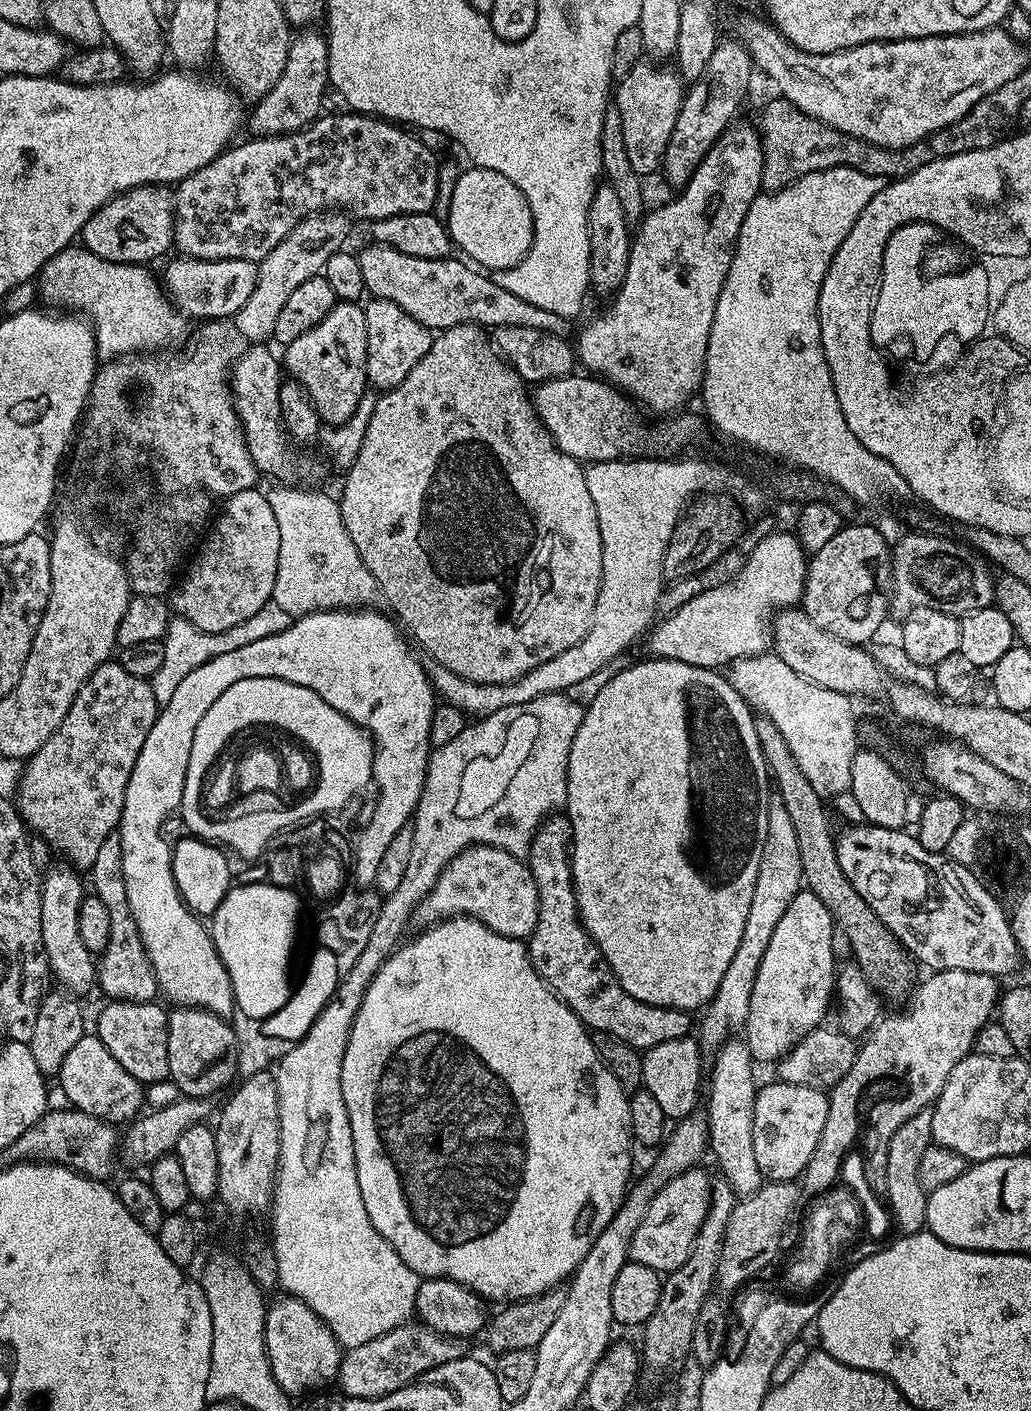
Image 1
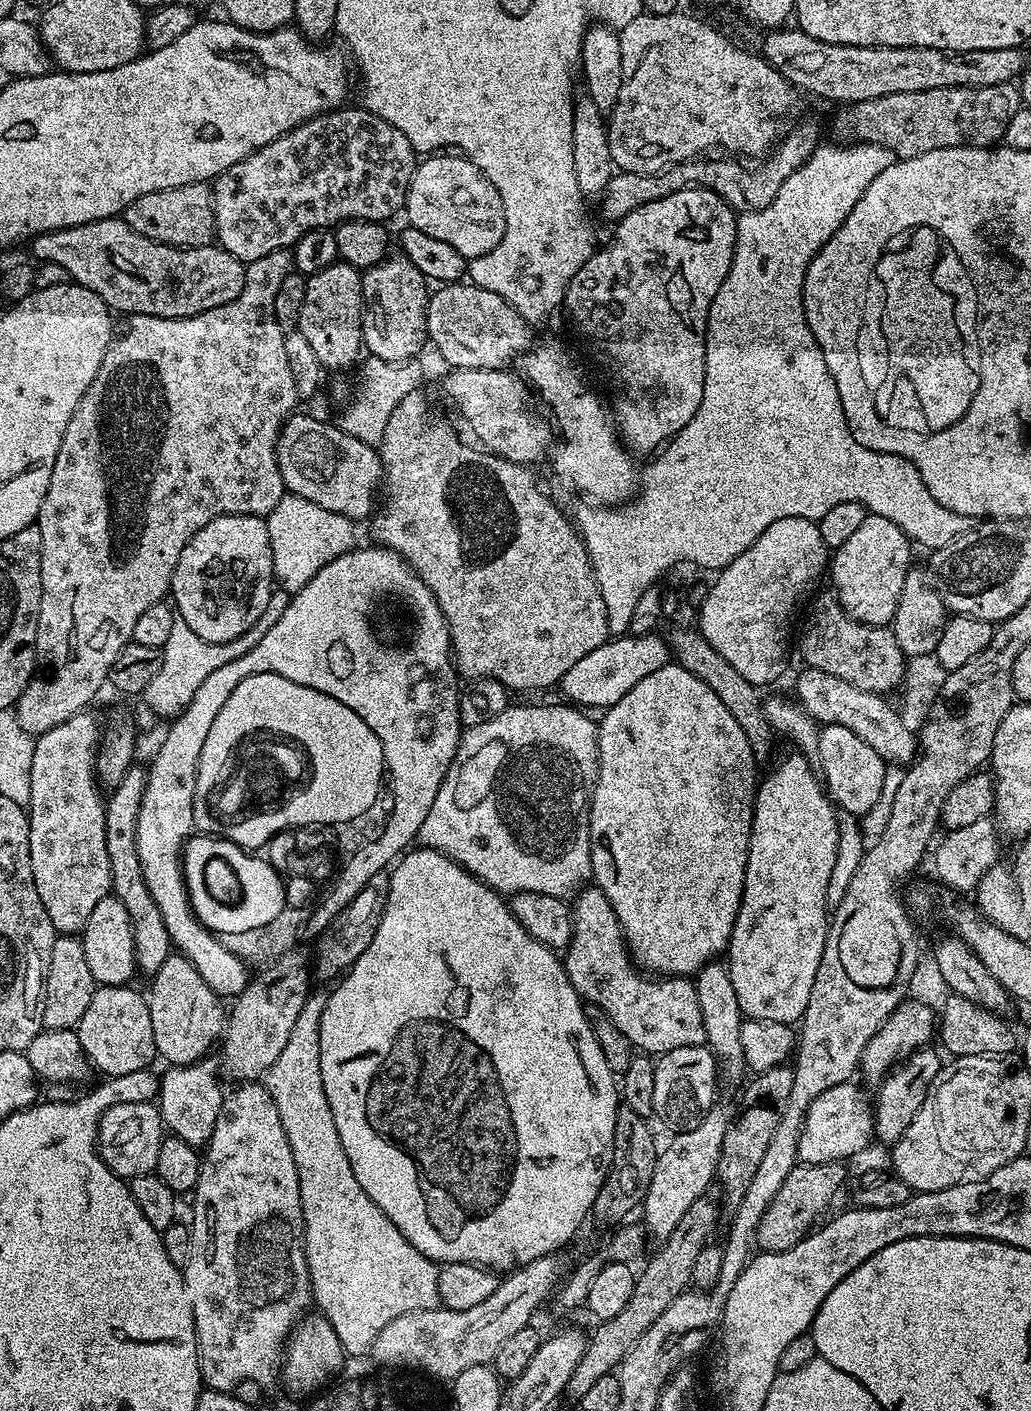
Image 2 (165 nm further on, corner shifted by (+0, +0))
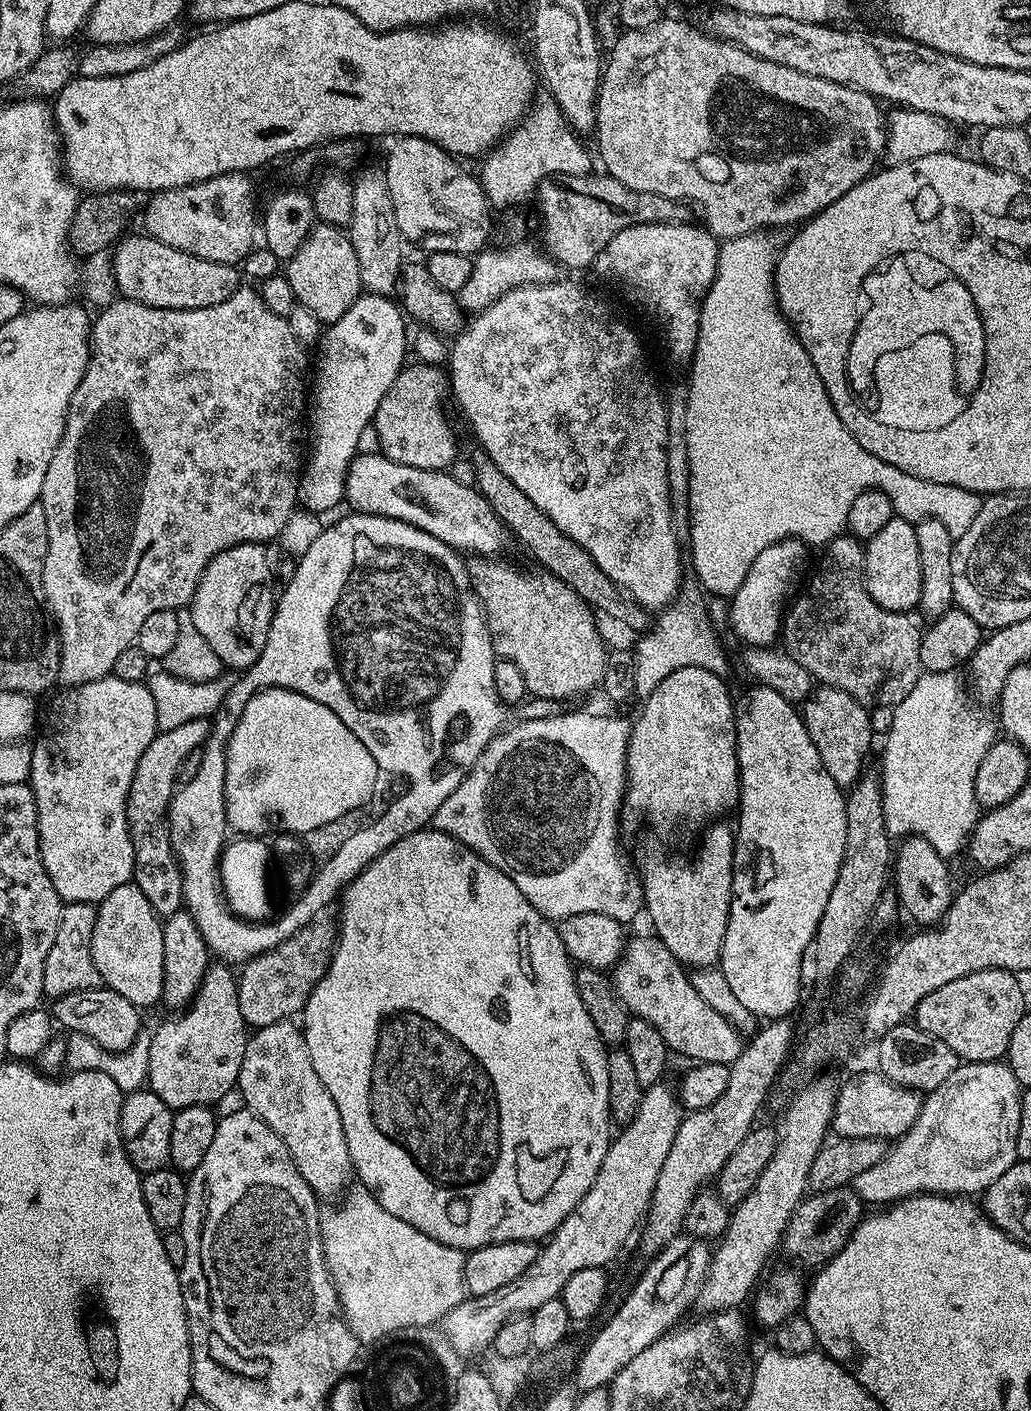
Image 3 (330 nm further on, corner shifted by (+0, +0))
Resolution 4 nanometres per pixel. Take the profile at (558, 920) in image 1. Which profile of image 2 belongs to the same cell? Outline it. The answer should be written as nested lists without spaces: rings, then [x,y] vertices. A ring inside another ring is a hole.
[[[585,886],[575,893],[570,911],[572,913],[572,940],[568,943],[562,959],[564,969],[570,978],[570,986],[580,995],[585,1005],[593,1004],[596,1010],[610,1018],[626,1038],[630,1038],[633,1049],[644,1054],[663,1054],[670,1050],[678,1050],[678,1046],[698,1046],[706,1041],[706,1026],[702,1018],[702,1009],[698,1006],[698,994],[695,983],[682,976],[669,976],[655,984],[647,975],[641,974],[634,967],[628,944],[624,941],[624,932],[620,928],[618,918],[614,914],[614,906],[610,906],[610,898],[602,894],[595,886]]]

